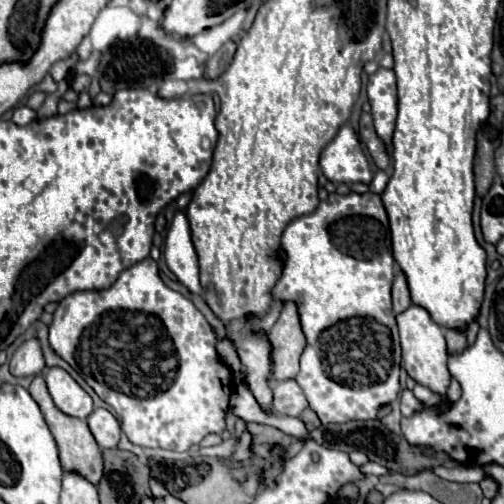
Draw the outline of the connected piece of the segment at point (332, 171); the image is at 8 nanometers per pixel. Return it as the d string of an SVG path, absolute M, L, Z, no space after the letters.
M343 126L321 152L321 170L331 182L369 184L373 172L353 128Z

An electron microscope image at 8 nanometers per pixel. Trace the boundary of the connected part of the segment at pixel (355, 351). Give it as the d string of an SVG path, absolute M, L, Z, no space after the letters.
M329 194L319 202L317 210L295 218L283 232L279 260L283 272L273 286L273 300L295 302L307 346L301 354L301 370L297 384L307 396L309 408L319 416L321 424L345 424L349 420L375 420L381 406L391 404L399 396L399 362L401 346L397 322L391 306L391 284L395 276L395 260L391 254L389 218L381 196L367 194Z

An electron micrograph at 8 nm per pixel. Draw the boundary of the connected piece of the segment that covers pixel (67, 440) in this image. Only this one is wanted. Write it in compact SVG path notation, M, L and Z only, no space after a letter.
M41 374L33 378L33 382L31 382L31 386L29 386L29 394L31 394L33 400L39 404L41 412L43 412L43 416L45 416L45 422L47 422L49 428L51 428L51 434L53 434L57 446L59 446L59 460L61 460L63 468L65 468L65 470L75 470L75 472L79 472L81 476L85 476L89 482L97 484L97 482L101 480L101 476L103 476L103 456L101 456L101 448L97 446L97 442L95 442L89 426L87 426L87 422L81 420L81 418L73 418L73 416L63 414L63 412L53 404L53 400L51 400L51 396L49 396L49 390L47 390L47 386L45 386L45 378L43 378Z

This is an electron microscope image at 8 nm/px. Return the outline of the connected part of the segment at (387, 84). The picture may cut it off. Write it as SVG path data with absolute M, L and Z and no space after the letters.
M379 68L369 76L367 96L371 104L371 116L377 130L377 136L385 142L387 152L391 154L391 136L395 130L397 118L397 88L395 88L395 72L389 68Z

